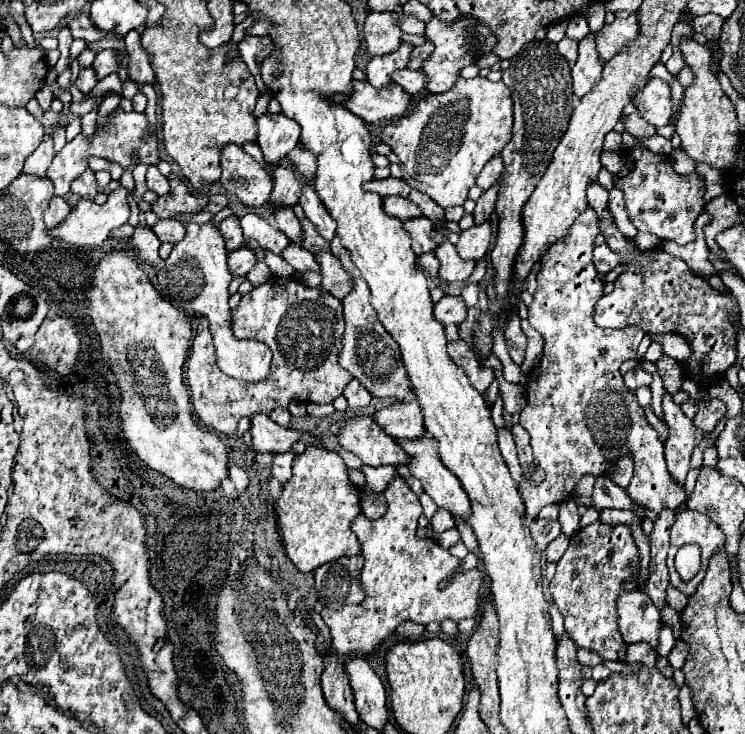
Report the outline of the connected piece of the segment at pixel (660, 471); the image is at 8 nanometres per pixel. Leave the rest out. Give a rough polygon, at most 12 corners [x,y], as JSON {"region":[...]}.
{"region":[[587,206],[539,260],[543,336],[519,424],[527,516],[633,452],[633,500],[687,500],[619,372],[643,330],[593,322]]}

